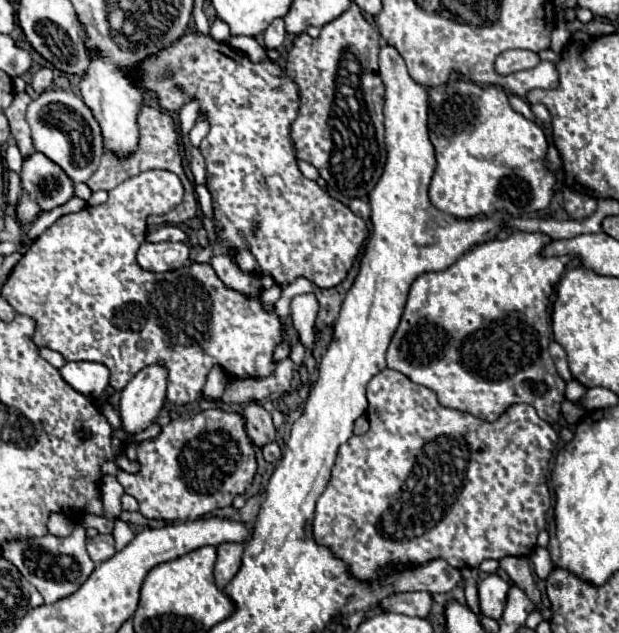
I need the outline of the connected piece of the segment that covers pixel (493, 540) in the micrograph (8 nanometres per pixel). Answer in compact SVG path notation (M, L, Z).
M384 369L378 375L372 377L372 381L368 383L368 421L370 421L370 429L364 435L352 435L340 449L338 449L338 457L336 463L332 467L332 479L326 487L326 493L320 495L318 503L316 503L316 515L314 515L314 539L320 545L330 547L340 559L344 559L350 565L350 571L354 577L362 579L362 581L376 581L380 567L384 565L396 565L396 567L406 567L408 563L426 563L430 559L442 557L446 561L450 561L450 565L464 569L464 567L478 567L482 561L486 559L502 559L506 555L514 555L514 557L524 557L528 553L534 551L536 547L536 537L538 533L546 527L546 511L550 508L551 496L546 485L546 475L548 475L548 467L550 467L550 459L554 457L554 453L558 451L558 433L546 423L542 421L532 405L512 405L498 421L488 423L482 421L470 413L462 413L450 407L440 405L438 397L434 391L430 391L428 387L422 387L418 383L412 383L406 375L394 371L394 369Z

